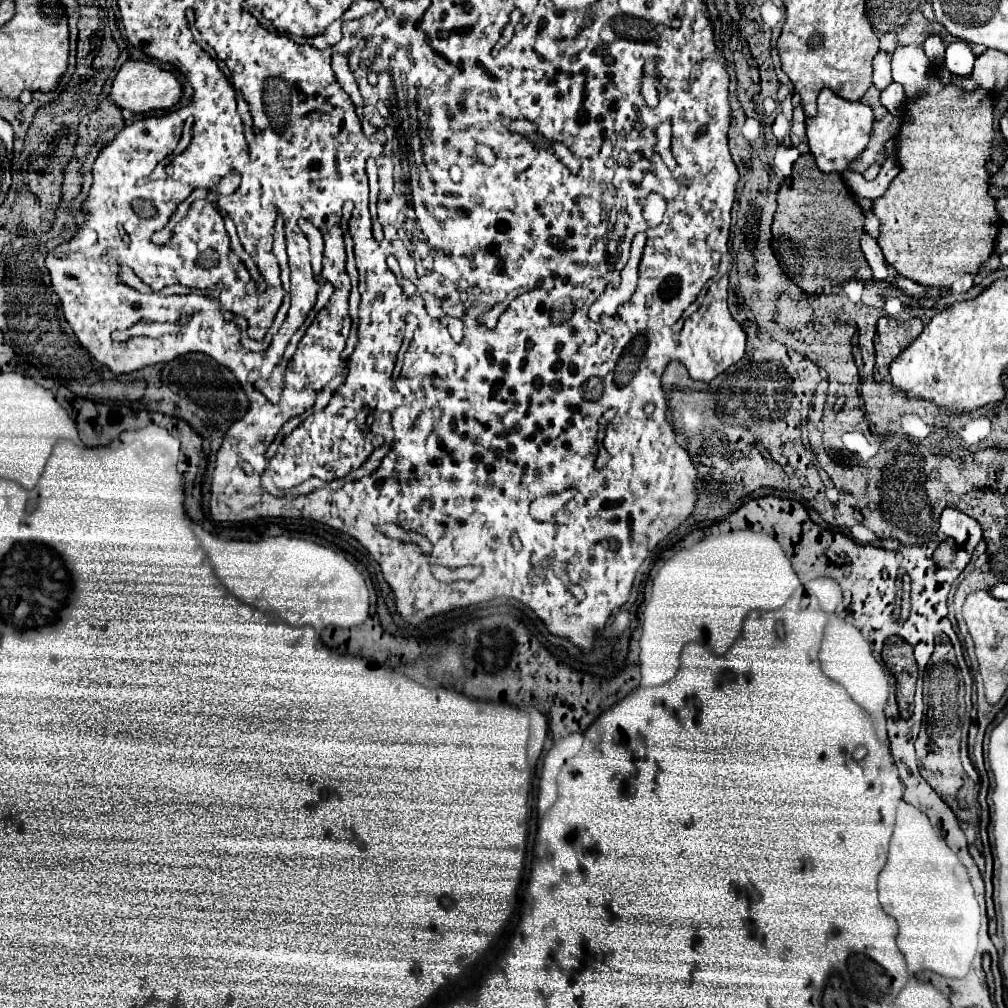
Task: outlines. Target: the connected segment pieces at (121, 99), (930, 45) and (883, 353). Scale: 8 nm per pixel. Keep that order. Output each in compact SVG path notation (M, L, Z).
M128 60L122 64L114 84L112 84L112 94L110 98L126 110L132 110L134 114L144 114L150 110L168 110L174 104L180 102L182 98L182 84L178 82L178 78L168 72L162 70L160 66L152 64L152 62L142 62L142 60Z
M928 36L926 42L924 42L924 50L926 50L926 56L930 60L942 60L942 56L944 56L944 42L942 42L942 38L940 36Z
M880 318L876 324L874 336L874 350L876 350L876 364L874 364L874 380L882 382L888 378L890 362L910 346L916 336L922 332L922 320L910 318L906 322L894 318Z

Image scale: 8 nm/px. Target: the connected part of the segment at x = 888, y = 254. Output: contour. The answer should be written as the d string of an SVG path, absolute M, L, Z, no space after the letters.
M936 70L930 72L930 90L924 96L918 96L916 100L908 100L906 104L906 114L904 114L904 122L900 126L900 132L896 136L898 140L898 152L896 152L896 160L900 164L900 174L890 182L888 190L884 192L882 198L878 198L872 206L872 212L880 218L882 226L880 226L880 238L878 244L884 252L886 262L902 276L922 284L922 286L936 286L936 288L950 288L952 282L956 282L960 276L964 274L976 274L980 270L980 266L988 260L988 256L994 252L994 242L998 236L998 230L1002 226L1002 218L998 216L996 208L994 208L994 198L988 196L988 170L986 170L986 160L1002 148L1002 144L994 144L994 100L992 94L984 92L984 90L974 90L974 92L962 92L958 86L958 76L952 76L952 80L948 84L942 84L942 80L938 78Z

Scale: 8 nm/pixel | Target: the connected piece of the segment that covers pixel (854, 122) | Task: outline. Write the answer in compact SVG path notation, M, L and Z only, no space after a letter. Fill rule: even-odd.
M824 88L818 94L818 114L806 120L810 152L814 154L818 168L822 172L838 172L838 174L848 170L848 166L856 162L864 152L864 148L868 146L872 122L874 122L874 112L868 104L864 104L862 100L856 102L844 100L832 94L832 90Z

